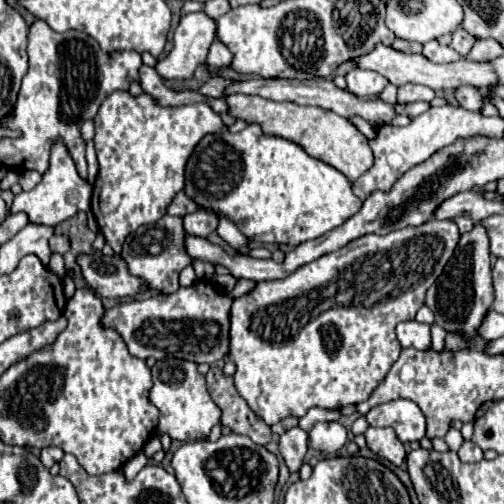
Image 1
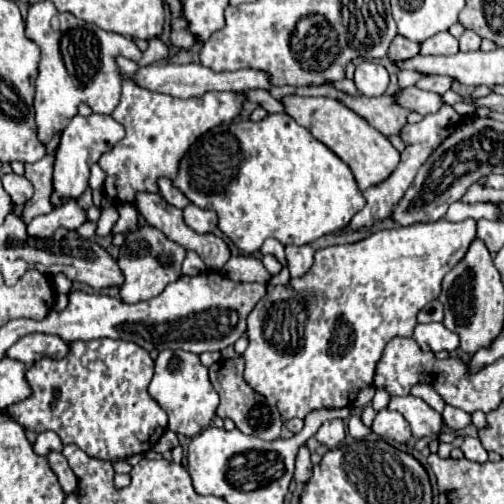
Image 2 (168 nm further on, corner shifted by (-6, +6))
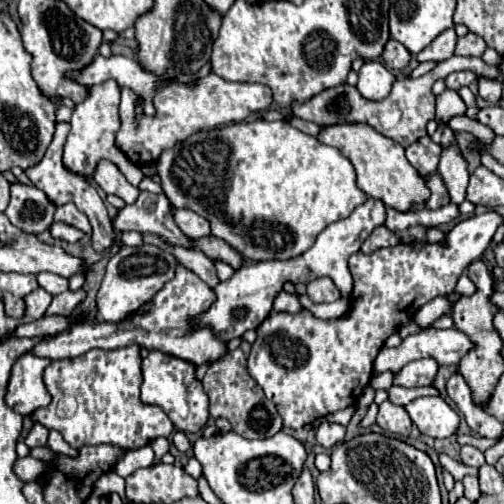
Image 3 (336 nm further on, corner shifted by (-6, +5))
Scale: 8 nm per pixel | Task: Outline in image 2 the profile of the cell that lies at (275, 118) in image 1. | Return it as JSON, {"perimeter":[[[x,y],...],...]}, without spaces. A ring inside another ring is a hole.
{"perimeter":[[[284,97],[286,113],[302,127],[306,127],[318,141],[328,145],[354,173],[358,189],[366,191],[368,187],[380,185],[390,177],[390,173],[396,169],[400,161],[400,153],[392,147],[392,143],[376,131],[372,125],[366,123],[366,119],[358,117],[354,111],[344,107],[336,99],[328,97]]]}

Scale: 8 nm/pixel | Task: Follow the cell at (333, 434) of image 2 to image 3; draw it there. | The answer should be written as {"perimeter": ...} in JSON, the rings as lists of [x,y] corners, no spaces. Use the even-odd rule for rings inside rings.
{"perimeter":[[[322,422],[316,428],[316,440],[324,448],[332,448],[332,446],[344,442],[344,434],[346,434],[346,426],[334,424],[334,422],[332,424],[330,422]]]}

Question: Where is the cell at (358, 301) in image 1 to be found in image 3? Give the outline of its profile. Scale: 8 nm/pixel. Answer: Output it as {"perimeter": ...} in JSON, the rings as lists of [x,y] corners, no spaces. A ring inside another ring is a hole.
{"perimeter":[[[486,212],[482,216],[472,216],[458,222],[452,230],[446,232],[444,242],[414,242],[414,244],[396,244],[388,248],[378,248],[370,254],[356,252],[348,258],[348,268],[354,278],[352,302],[348,314],[334,320],[320,320],[308,308],[302,308],[296,314],[290,312],[270,312],[262,324],[256,328],[258,338],[252,344],[248,356],[248,374],[258,382],[264,390],[266,398],[276,404],[278,414],[284,420],[286,428],[298,430],[306,424],[312,424],[318,418],[324,418],[332,412],[354,406],[364,394],[366,386],[372,378],[374,360],[384,346],[386,338],[396,334],[402,326],[406,326],[416,308],[424,306],[436,296],[448,296],[454,292],[458,278],[464,274],[466,266],[480,258],[484,250],[490,246],[496,228],[502,224],[502,218],[496,212]]]}

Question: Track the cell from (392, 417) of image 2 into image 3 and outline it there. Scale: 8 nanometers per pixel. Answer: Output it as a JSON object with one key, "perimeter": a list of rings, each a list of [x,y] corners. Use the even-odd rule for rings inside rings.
{"perimeter":[[[388,400],[380,404],[376,424],[386,432],[392,432],[392,434],[398,434],[398,436],[404,436],[404,438],[408,438],[410,428],[412,428],[412,420],[406,414],[406,410],[402,406],[388,402]]]}

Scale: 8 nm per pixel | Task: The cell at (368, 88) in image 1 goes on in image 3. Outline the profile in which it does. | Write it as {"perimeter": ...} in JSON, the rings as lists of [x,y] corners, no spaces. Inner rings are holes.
{"perimeter":[[[368,60],[358,72],[358,92],[368,100],[382,100],[390,94],[394,76],[392,72],[380,64],[378,60]]]}

